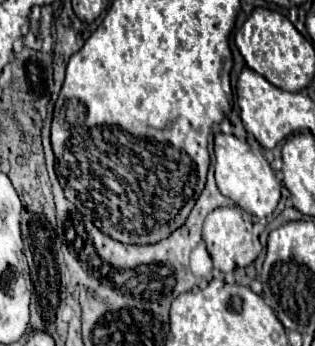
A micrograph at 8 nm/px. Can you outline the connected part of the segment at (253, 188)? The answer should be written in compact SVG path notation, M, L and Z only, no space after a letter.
M216 134L214 136L214 170L216 170L216 184L218 190L234 200L244 212L252 216L270 216L280 200L280 188L282 184L276 178L276 172L270 168L268 160L262 156L262 152L252 150L248 142L238 140L232 134Z

